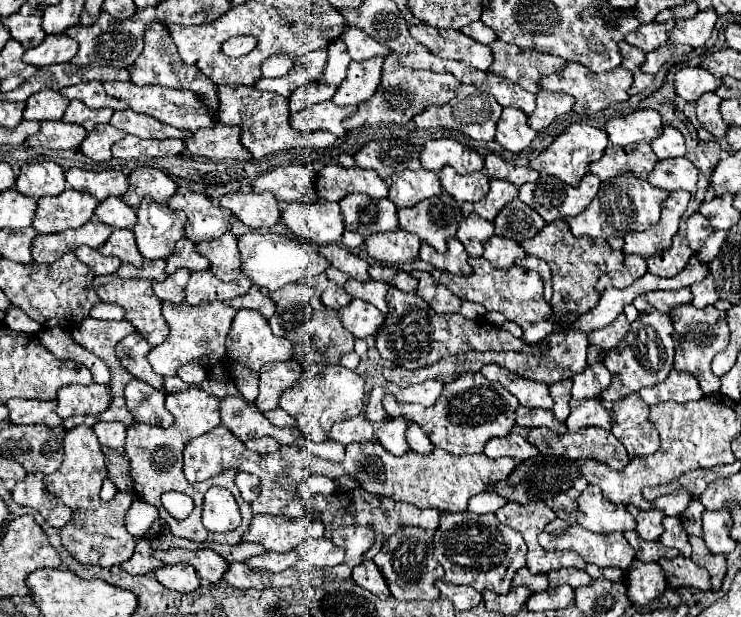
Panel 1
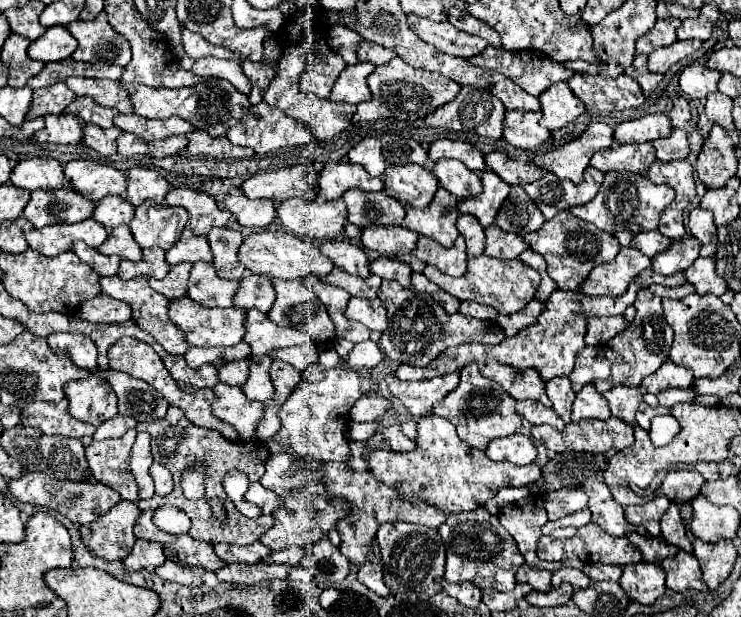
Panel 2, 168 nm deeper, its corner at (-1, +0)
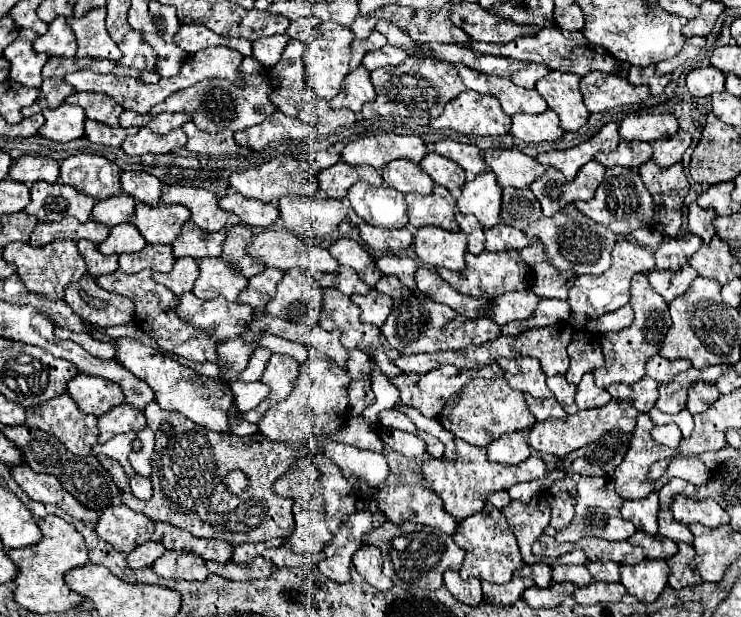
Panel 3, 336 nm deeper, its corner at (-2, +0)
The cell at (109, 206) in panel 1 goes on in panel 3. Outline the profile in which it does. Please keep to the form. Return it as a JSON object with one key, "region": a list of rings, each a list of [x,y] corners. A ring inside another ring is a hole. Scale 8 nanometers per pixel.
{"region":[[[119,193],[97,201],[93,207],[93,219],[107,227],[115,227],[119,223],[131,221],[133,211],[135,211],[135,199],[129,193]]]}

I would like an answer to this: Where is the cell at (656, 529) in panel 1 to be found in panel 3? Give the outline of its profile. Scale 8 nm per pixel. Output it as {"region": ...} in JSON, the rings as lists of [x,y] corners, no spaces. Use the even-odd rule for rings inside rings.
{"region":[[[651,491],[643,499],[625,501],[621,507],[621,513],[623,513],[623,519],[631,521],[637,527],[637,531],[657,535],[657,513],[659,513],[657,491]]]}

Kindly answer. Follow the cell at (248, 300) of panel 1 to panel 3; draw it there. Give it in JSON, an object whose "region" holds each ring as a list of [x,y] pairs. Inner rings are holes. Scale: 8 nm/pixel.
{"region":[[[267,267],[265,271],[249,279],[249,285],[241,291],[241,295],[237,297],[237,303],[247,303],[255,309],[265,307],[273,299],[275,287],[281,281],[281,277],[283,277],[283,271]]]}

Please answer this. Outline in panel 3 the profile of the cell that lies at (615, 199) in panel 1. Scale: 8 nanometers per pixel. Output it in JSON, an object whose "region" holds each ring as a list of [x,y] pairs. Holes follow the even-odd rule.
{"region":[[[609,167],[605,179],[595,191],[595,197],[591,201],[575,201],[575,207],[583,215],[611,229],[615,235],[629,235],[631,231],[639,227],[649,227],[649,223],[653,223],[653,199],[649,191],[645,191],[645,185],[641,183],[641,177],[635,169]]]}

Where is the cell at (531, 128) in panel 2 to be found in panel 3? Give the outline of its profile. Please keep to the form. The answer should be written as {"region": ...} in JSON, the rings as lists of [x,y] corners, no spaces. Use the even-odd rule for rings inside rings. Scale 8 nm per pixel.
{"region":[[[551,109],[539,115],[517,113],[511,119],[513,119],[511,135],[515,135],[517,139],[525,143],[557,141],[559,137],[563,137],[563,129],[559,127],[559,117]]]}

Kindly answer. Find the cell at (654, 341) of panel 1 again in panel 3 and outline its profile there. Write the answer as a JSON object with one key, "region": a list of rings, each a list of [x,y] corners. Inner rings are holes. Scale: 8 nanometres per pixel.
{"region":[[[637,273],[631,283],[631,301],[629,305],[635,311],[635,319],[629,327],[613,333],[603,333],[601,347],[603,347],[603,357],[605,365],[595,369],[595,383],[597,387],[609,387],[611,383],[627,383],[633,385],[645,375],[645,363],[659,353],[663,339],[671,327],[671,317],[669,317],[669,305],[657,295],[651,287],[649,281],[643,273]]]}

